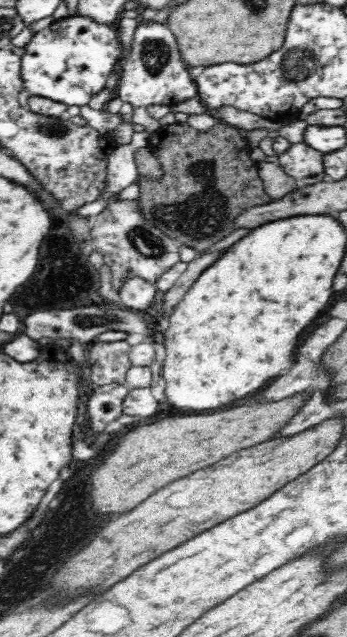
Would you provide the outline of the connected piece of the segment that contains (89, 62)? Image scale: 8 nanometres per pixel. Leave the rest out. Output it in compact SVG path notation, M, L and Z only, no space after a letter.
M82 16L58 19L47 29L27 36L29 44L25 47L25 53L21 57L20 77L23 87L31 95L46 97L58 103L66 105L78 105L84 107L98 91L106 87L108 75L114 71L121 55L119 32L108 25L96 23Z

